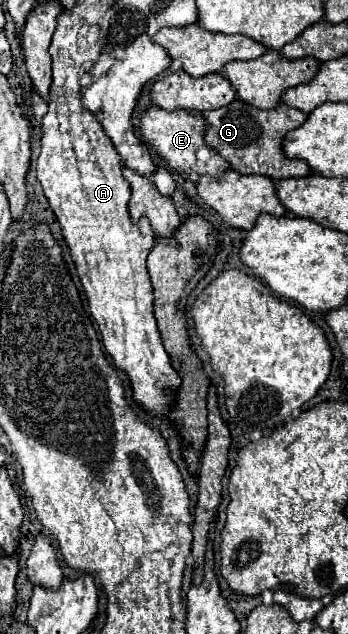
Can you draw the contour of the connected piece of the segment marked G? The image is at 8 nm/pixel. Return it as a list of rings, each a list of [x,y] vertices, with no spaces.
[[[234,100],[228,104],[228,108],[218,108],[216,112],[204,112],[206,120],[206,134],[204,140],[210,148],[214,148],[232,170],[240,174],[264,174],[274,180],[282,178],[300,178],[310,174],[312,170],[304,160],[290,160],[282,154],[280,142],[286,132],[298,128],[304,124],[308,114],[286,106],[284,102],[278,102],[272,110],[258,110],[246,102]]]

